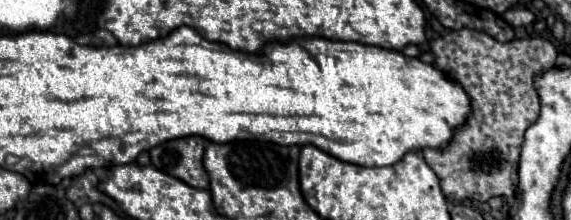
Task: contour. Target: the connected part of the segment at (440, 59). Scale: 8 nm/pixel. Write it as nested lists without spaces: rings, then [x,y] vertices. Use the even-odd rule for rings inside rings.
[[[461,28],[429,42],[429,52],[435,56],[433,66],[441,70],[449,80],[461,84],[465,94],[471,100],[471,112],[465,124],[455,128],[451,142],[443,148],[421,150],[425,162],[435,170],[441,182],[441,190],[445,198],[451,202],[461,202],[461,200],[489,202],[493,196],[513,196],[517,188],[517,168],[519,168],[523,134],[537,120],[537,114],[539,114],[539,98],[537,98],[537,92],[533,90],[533,76],[537,72],[543,72],[555,66],[555,46],[541,36],[511,40],[511,42],[497,42],[485,32]]]

